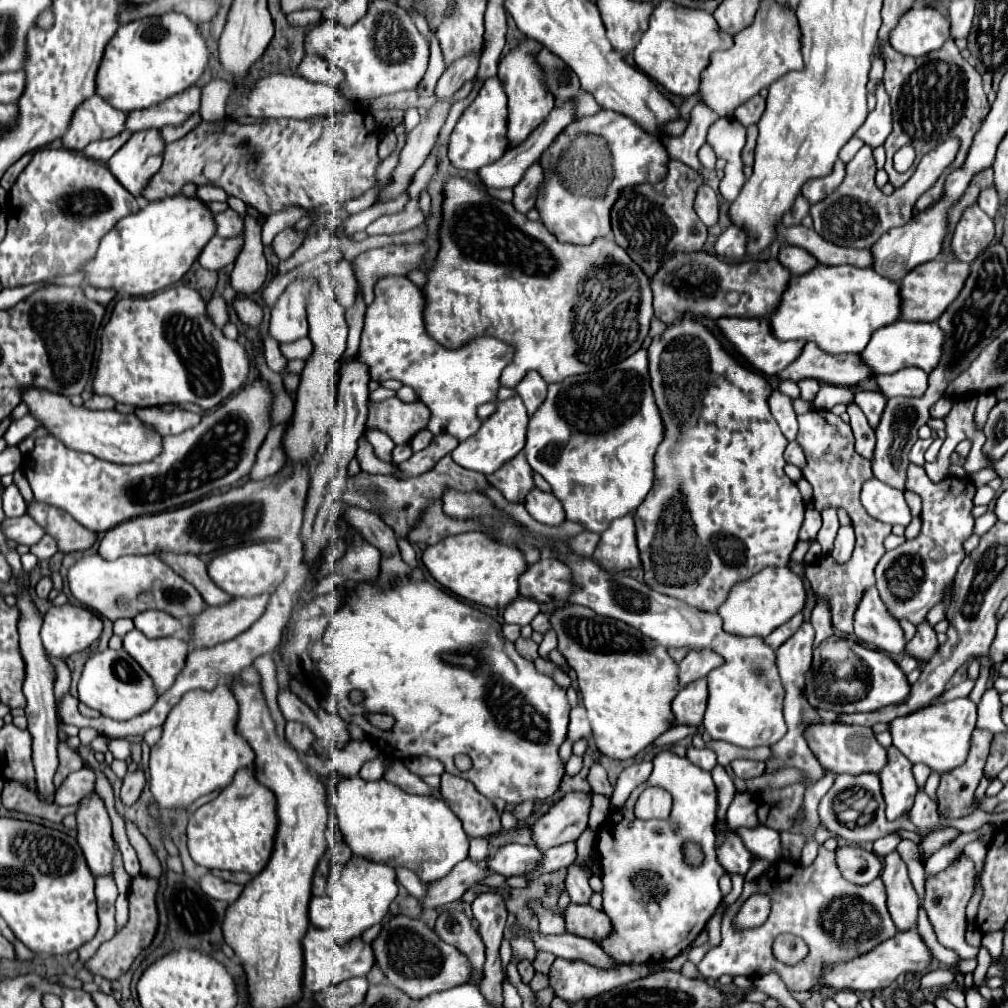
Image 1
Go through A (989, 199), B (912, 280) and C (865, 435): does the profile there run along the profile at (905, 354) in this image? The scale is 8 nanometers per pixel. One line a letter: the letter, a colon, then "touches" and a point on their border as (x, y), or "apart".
A: apart
B: touches (917, 321)
C: apart

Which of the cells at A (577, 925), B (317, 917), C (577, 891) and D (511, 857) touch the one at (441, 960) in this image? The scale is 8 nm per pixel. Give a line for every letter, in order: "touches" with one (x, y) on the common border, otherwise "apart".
A: apart
B: apart
C: apart
D: apart

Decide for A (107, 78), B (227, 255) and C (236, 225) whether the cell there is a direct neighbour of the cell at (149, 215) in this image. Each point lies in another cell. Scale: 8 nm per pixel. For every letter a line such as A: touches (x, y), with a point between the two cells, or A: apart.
A: apart
B: touches (204, 247)
C: touches (216, 223)

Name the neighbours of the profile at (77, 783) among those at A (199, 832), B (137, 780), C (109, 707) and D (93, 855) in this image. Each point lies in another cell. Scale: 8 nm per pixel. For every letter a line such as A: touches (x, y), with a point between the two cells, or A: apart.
A: apart
B: apart
C: apart
D: touches (85, 795)

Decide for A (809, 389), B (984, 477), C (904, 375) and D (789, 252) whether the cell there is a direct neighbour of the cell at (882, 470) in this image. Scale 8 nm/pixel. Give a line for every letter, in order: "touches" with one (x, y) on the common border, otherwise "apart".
A: apart
B: apart
C: touches (906, 397)
D: apart

